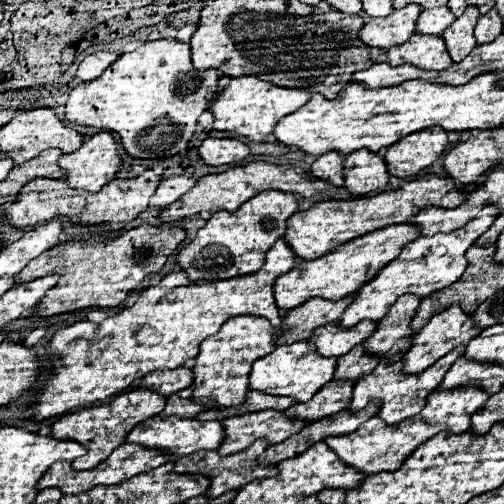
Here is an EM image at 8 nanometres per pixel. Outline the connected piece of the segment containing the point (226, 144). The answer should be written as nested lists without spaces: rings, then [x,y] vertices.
[[[207,137],[199,147],[199,155],[207,165],[233,165],[249,155],[249,147],[239,139]]]

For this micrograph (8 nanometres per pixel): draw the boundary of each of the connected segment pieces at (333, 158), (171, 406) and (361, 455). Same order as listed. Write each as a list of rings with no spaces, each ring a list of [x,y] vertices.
[[[329,151],[311,165],[311,173],[323,181],[329,181],[335,187],[343,185],[343,157],[335,151]]]
[[[187,387],[187,389],[171,395],[171,397],[167,399],[165,409],[159,413],[159,417],[163,417],[163,419],[167,419],[167,417],[171,417],[171,415],[175,415],[175,417],[195,417],[197,413],[201,413],[203,409],[207,409],[205,405],[197,405],[197,403],[193,403],[193,401],[189,399],[189,397],[191,397],[191,391],[193,391],[193,389]]]
[[[465,387],[465,389],[451,389],[451,391],[435,391],[427,397],[425,407],[419,415],[413,415],[409,419],[403,419],[395,425],[387,425],[381,419],[369,419],[365,421],[357,431],[341,437],[327,437],[325,443],[339,455],[343,463],[349,467],[371,475],[381,471],[395,471],[401,467],[401,463],[413,453],[421,443],[425,443],[429,437],[437,435],[439,431],[449,433],[463,433],[471,425],[471,415],[483,407],[487,401],[487,393],[483,393],[477,387]]]

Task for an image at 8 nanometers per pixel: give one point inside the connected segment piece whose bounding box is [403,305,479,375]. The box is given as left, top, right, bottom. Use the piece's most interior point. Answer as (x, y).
(446, 331)

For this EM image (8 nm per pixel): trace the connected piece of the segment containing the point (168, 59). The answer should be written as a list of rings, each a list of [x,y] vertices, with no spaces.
[[[177,39],[147,41],[139,49],[119,55],[119,59],[101,77],[73,87],[65,115],[67,121],[117,133],[125,151],[131,157],[137,159],[171,157],[187,149],[189,139],[195,133],[199,115],[209,109],[209,103],[217,95],[217,81],[219,81],[219,73],[215,69],[207,69],[205,73],[197,73],[193,69],[189,43],[181,43]]]

